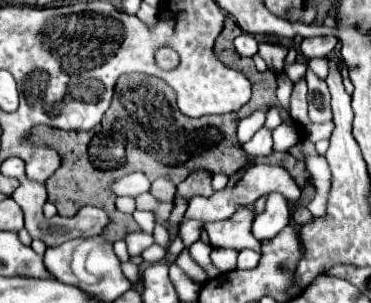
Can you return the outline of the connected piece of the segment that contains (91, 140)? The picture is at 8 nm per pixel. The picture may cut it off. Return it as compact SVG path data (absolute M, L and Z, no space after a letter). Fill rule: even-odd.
M226 17L226 27L224 27L224 33L220 33L220 37L216 39L214 43L214 55L228 67L244 73L248 77L248 81L252 83L252 99L246 103L246 107L242 107L240 111L234 111L234 113L226 113L226 115L206 115L206 117L200 117L200 119L190 119L190 117L184 117L180 113L180 109L176 109L176 93L160 79L156 77L148 77L148 75L142 75L142 73L132 73L132 75L122 75L116 83L116 89L114 89L114 97L112 97L112 105L108 109L108 113L102 117L102 123L96 125L96 129L90 129L90 131L60 131L60 129L54 129L54 127L44 127L44 125L36 125L30 129L30 141L34 145L42 145L42 147L52 147L54 151L58 151L60 159L62 159L62 165L60 169L56 169L56 173L46 181L46 189L48 189L48 201L54 203L58 207L58 215L62 217L74 217L84 205L94 205L94 207L100 207L106 211L110 223L108 227L104 227L104 231L100 233L106 241L114 243L118 239L122 239L124 235L116 233L114 231L124 231L124 227L114 227L112 221L122 221L120 225L124 225L126 217L124 215L116 215L116 195L112 193L110 185L118 179L118 177L124 177L128 173L134 173L134 171L142 171L148 179L158 179L158 177L170 177L170 181L174 185L182 183L192 171L196 169L206 169L210 173L226 173L228 177L234 175L236 171L240 171L242 167L248 165L248 155L246 151L242 149L242 145L238 143L236 139L236 125L238 125L238 119L240 117L248 117L252 111L256 109L268 109L270 105L276 103L276 75L270 73L270 71L264 71L264 73L258 73L258 69L254 67L254 61L252 59L246 59L246 57L240 57L232 45L232 41L242 33L242 29L236 25L236 21L232 17ZM116 149L124 151L124 159L126 161L124 165L120 167L114 167L116 161L120 161L120 155L114 155Z

